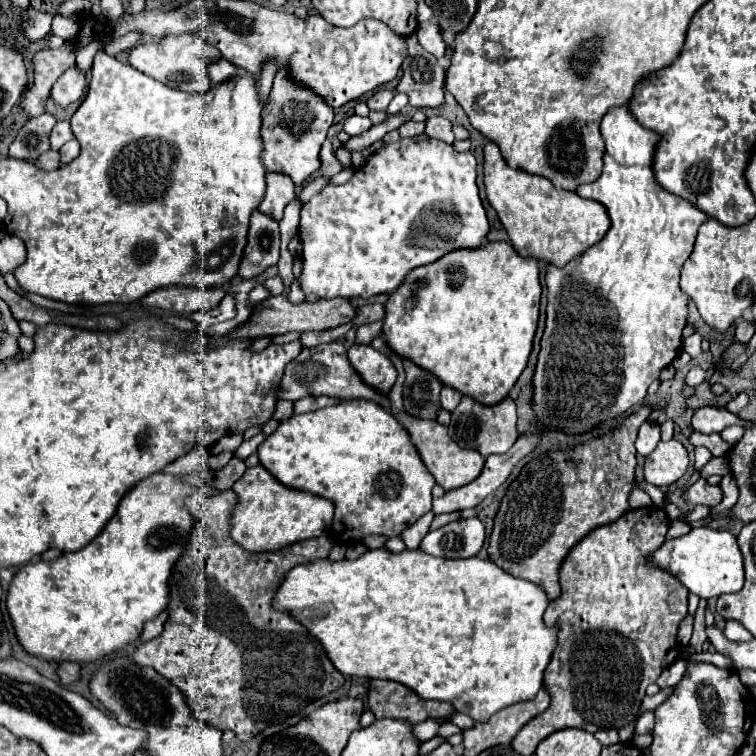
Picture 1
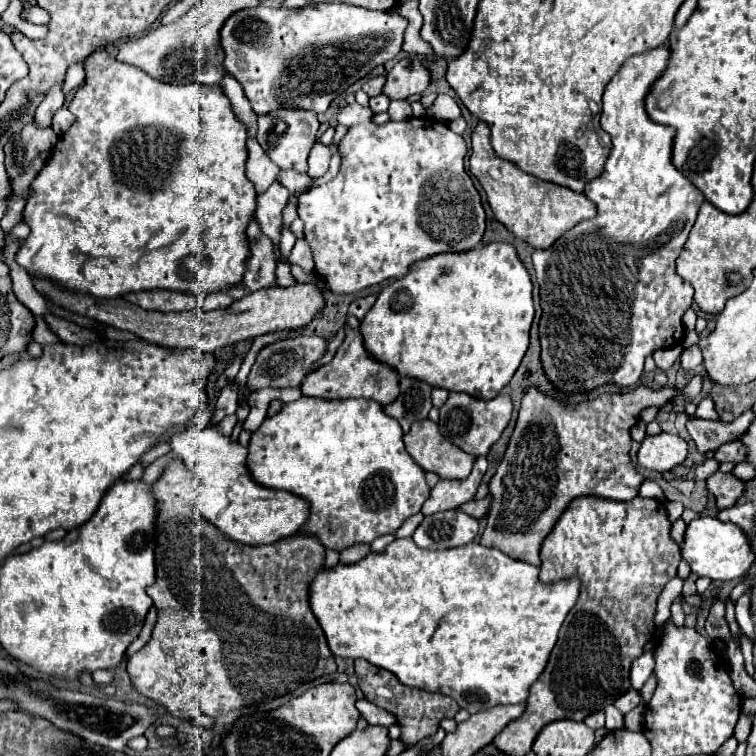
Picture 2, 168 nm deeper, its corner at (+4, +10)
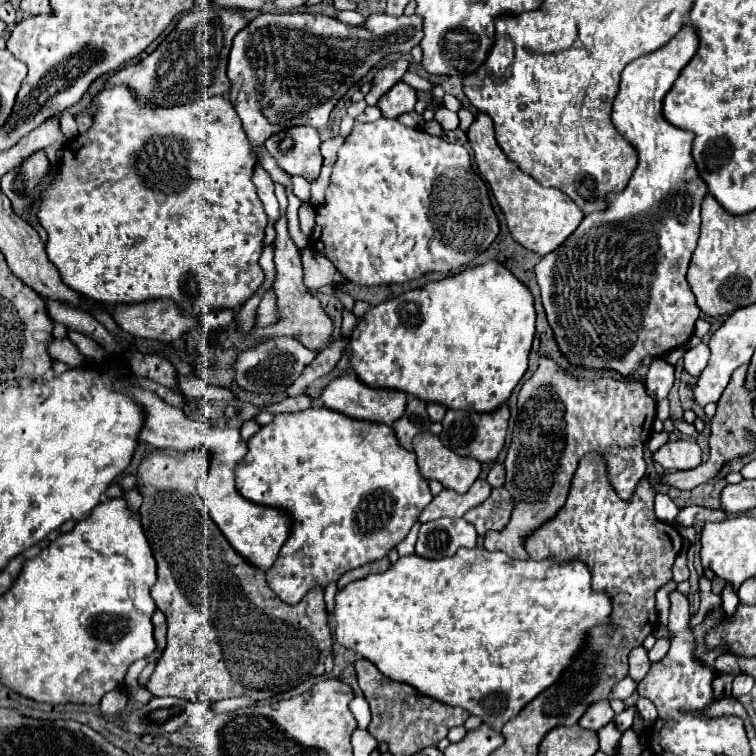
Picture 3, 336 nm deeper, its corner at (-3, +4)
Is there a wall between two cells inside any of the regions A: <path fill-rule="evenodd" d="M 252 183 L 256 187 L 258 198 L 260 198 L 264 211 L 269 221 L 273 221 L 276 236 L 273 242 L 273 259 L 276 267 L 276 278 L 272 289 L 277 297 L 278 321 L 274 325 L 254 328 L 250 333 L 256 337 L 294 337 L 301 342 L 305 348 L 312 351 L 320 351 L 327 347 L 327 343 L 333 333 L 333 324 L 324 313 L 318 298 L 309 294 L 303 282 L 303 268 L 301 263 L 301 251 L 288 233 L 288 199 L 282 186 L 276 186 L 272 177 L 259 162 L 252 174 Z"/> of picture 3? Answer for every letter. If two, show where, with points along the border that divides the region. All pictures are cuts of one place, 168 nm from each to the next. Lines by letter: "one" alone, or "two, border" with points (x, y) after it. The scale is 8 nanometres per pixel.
A: two, border (276, 186), (274, 194), (278, 203), (278, 216), (273, 221)

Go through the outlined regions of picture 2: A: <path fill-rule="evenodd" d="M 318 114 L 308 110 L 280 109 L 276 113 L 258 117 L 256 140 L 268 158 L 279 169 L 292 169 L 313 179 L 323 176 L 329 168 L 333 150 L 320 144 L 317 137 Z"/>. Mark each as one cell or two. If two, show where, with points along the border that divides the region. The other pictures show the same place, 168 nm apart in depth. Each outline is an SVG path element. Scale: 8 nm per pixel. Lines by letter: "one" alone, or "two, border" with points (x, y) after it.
A: two, border (317, 140), (307, 156), (307, 172)

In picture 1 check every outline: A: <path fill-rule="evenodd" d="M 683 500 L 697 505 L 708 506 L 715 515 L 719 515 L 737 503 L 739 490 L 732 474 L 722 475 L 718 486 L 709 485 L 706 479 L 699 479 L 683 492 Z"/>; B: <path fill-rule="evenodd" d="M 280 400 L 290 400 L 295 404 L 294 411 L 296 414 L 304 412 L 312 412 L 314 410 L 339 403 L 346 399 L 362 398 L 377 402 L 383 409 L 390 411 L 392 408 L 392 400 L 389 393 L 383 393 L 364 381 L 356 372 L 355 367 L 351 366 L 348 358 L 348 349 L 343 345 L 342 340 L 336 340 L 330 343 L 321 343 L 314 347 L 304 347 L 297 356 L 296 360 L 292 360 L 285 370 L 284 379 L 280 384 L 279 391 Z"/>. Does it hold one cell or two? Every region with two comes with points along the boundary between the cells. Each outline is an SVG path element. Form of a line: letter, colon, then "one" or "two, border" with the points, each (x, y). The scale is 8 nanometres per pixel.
A: two, border (720, 485), (722, 497), (711, 509)
B: two, border (341, 400), (338, 397), (329, 397), (327, 395), (315, 396), (307, 394), (294, 402)

